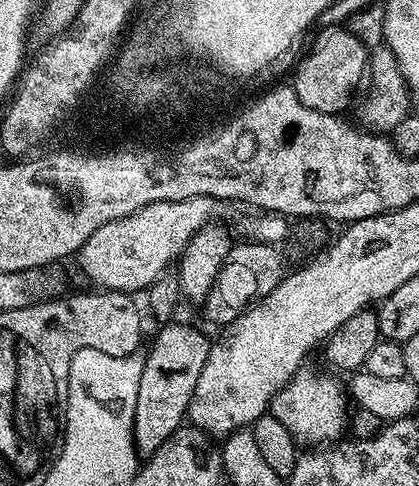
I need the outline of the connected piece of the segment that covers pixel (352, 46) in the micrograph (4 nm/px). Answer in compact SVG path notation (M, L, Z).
M342 25L327 26L315 38L315 43L307 50L307 55L299 62L299 67L295 70L295 82L293 81L293 89L297 97L301 100L301 104L305 104L309 108L319 110L322 114L342 115L343 109L351 102L351 93L359 86L359 81L364 81L365 75L369 70L369 50L363 45L361 39L353 34Z

